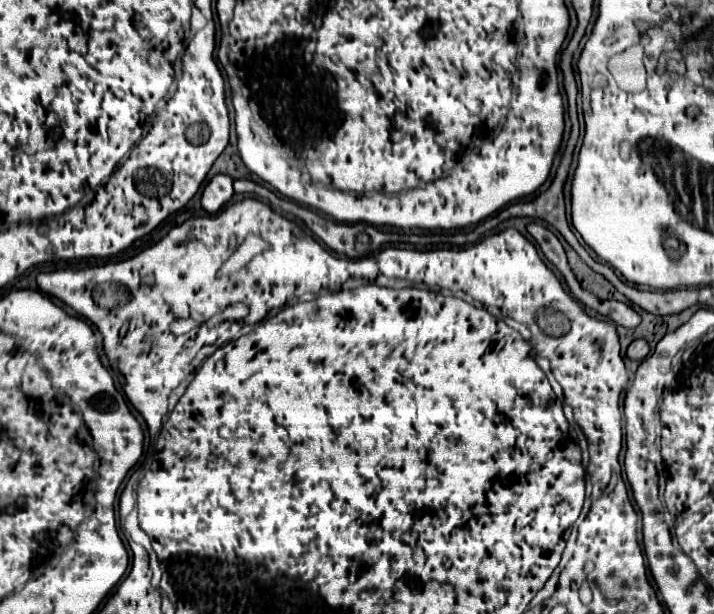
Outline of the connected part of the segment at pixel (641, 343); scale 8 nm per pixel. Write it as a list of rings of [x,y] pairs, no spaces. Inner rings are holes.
[[[634,339],[634,341],[628,345],[626,355],[628,355],[628,359],[642,361],[642,359],[648,355],[648,351],[650,351],[650,347],[648,347],[648,343],[646,343],[644,339]]]

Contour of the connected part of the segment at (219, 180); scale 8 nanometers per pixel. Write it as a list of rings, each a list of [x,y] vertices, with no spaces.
[[[214,175],[210,179],[210,183],[202,191],[202,207],[208,213],[218,213],[220,207],[224,203],[228,203],[232,195],[234,195],[232,177],[228,177],[228,175]]]

